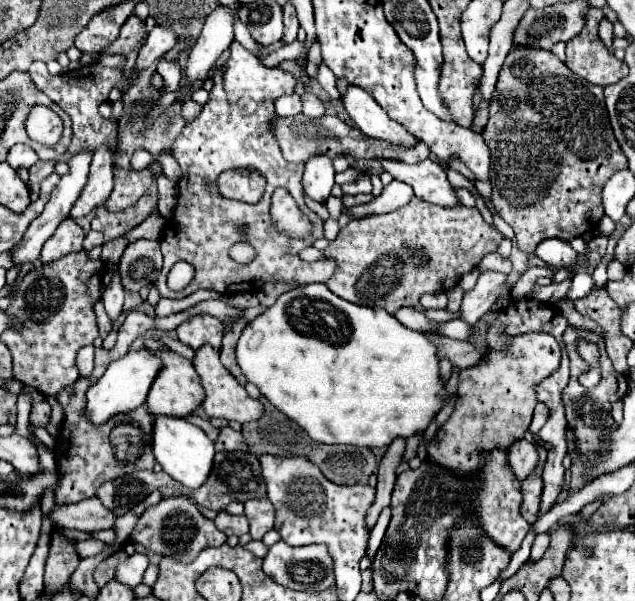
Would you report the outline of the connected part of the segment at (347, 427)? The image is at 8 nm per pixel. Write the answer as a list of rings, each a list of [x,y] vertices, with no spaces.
[[[310,283],[310,285],[302,285],[296,287],[284,295],[278,297],[276,305],[268,307],[268,311],[260,317],[256,317],[242,333],[238,345],[236,345],[236,359],[238,365],[242,369],[242,373],[246,375],[246,379],[250,383],[254,383],[260,393],[284,415],[288,415],[292,421],[296,421],[314,441],[318,443],[326,443],[326,445],[356,445],[356,447],[388,447],[396,437],[408,439],[412,435],[424,433],[428,429],[428,425],[432,423],[432,419],[436,417],[436,413],[444,407],[444,403],[450,399],[450,393],[444,387],[444,381],[440,379],[440,365],[438,365],[438,355],[436,355],[436,345],[426,337],[426,333],[422,331],[412,331],[408,327],[404,327],[394,315],[382,311],[382,309],[374,309],[374,307],[364,307],[364,305],[354,305],[348,303],[344,299],[340,299],[338,295],[334,295],[332,291],[328,291],[328,287],[324,283]]]

